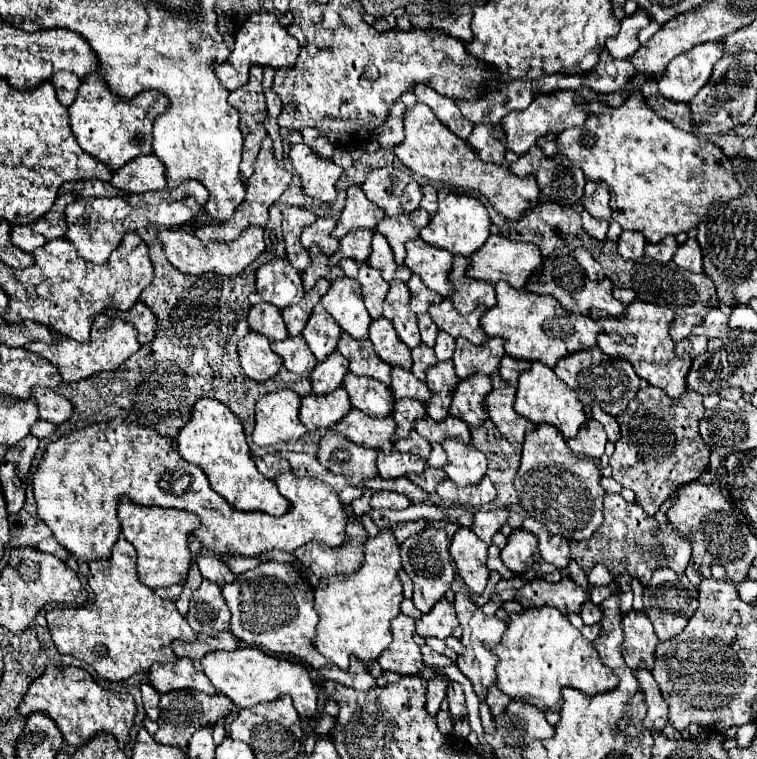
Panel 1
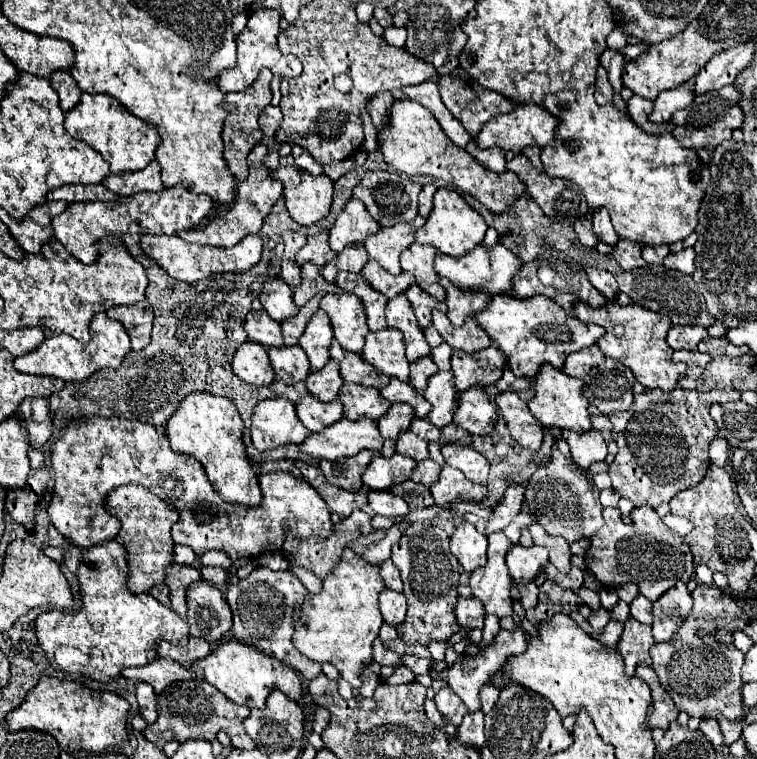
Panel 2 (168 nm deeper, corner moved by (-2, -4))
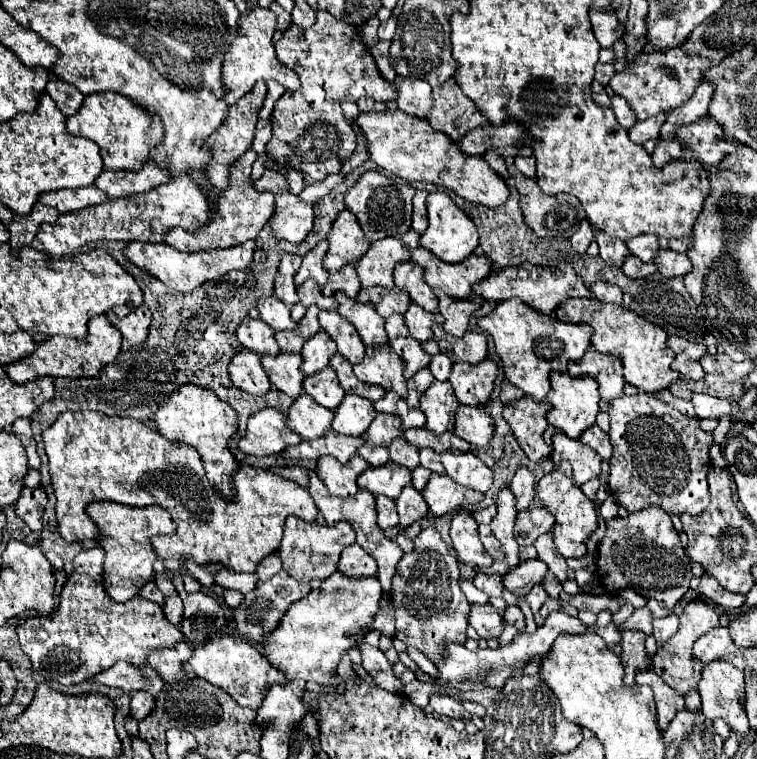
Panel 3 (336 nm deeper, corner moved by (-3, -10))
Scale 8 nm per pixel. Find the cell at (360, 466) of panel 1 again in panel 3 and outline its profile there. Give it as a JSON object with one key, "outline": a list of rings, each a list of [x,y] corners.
{"outline":[[[357,454],[347,462],[347,464],[341,464],[339,460],[331,458],[331,456],[323,456],[317,460],[317,476],[325,482],[325,486],[329,488],[329,492],[333,496],[339,496],[339,498],[349,498],[353,494],[357,494],[357,476],[367,470],[369,464],[359,458]]]}

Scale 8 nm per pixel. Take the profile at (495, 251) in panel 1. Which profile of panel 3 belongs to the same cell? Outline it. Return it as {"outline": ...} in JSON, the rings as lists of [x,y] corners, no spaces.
{"outline":[[[423,246],[415,248],[409,260],[423,268],[425,282],[431,288],[439,288],[451,298],[467,298],[471,294],[471,286],[493,272],[491,260],[487,260],[485,256],[473,254],[459,264],[449,264],[439,260]]]}

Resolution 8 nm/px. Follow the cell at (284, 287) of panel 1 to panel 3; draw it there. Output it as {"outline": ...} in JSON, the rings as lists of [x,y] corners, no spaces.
{"outline":[[[261,296],[257,302],[257,310],[261,320],[273,330],[295,330],[295,322],[291,320],[289,308],[275,296]]]}

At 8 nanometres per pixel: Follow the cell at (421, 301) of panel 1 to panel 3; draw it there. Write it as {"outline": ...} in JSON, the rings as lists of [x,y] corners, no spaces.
{"outline":[[[415,302],[409,304],[409,310],[405,314],[405,324],[409,328],[409,334],[417,342],[427,342],[433,338],[433,332],[431,332],[433,322],[437,322],[437,314],[427,314],[427,312],[419,310],[419,306],[415,306]]]}

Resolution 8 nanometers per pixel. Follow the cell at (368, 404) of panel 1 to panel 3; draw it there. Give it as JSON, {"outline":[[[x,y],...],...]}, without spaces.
{"outline":[[[345,394],[343,402],[335,410],[335,418],[331,422],[331,428],[339,434],[349,434],[349,436],[363,436],[369,424],[375,418],[375,408],[373,402],[367,402],[367,398],[355,398]]]}

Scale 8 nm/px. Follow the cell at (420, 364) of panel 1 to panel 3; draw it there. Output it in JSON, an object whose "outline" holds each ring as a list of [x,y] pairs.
{"outline":[[[419,370],[419,374],[415,374],[413,378],[409,378],[407,380],[407,392],[409,392],[409,396],[407,396],[407,404],[411,406],[411,408],[415,408],[417,406],[417,402],[419,402],[419,396],[433,384],[433,374],[431,374],[431,370]]]}

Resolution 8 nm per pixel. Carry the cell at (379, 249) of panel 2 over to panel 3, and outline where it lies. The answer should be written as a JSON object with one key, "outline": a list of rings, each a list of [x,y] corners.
{"outline":[[[409,230],[403,238],[383,238],[367,250],[367,254],[357,262],[357,274],[361,288],[381,286],[391,290],[393,284],[393,268],[399,262],[407,262],[411,250],[419,246],[419,234]]]}

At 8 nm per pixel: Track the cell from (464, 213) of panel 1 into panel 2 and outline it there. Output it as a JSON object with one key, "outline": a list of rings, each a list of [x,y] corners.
{"outline":[[[438,188],[438,192],[434,194],[434,208],[426,224],[416,232],[416,242],[430,244],[442,254],[462,256],[474,250],[478,244],[482,244],[486,230],[488,230],[488,224],[484,222],[484,218],[474,208],[470,208],[458,192],[448,190],[448,188]]]}

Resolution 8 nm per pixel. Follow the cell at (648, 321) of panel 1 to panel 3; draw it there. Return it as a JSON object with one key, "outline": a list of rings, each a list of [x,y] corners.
{"outline":[[[569,298],[555,308],[555,318],[563,322],[585,323],[593,328],[591,344],[603,354],[615,354],[623,362],[623,378],[641,392],[653,394],[671,386],[677,374],[669,368],[675,354],[665,346],[667,334],[661,326],[647,322],[623,306],[597,302],[595,298]]]}

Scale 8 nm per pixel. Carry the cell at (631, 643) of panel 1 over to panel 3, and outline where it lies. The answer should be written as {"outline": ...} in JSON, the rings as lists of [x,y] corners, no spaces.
{"outline":[[[623,630],[621,646],[623,646],[621,662],[625,668],[625,684],[633,686],[635,672],[649,668],[649,658],[645,652],[645,634],[639,630]]]}

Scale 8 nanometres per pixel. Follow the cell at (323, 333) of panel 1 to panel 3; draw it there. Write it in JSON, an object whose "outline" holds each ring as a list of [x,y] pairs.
{"outline":[[[319,330],[313,338],[309,338],[301,350],[303,356],[303,364],[301,370],[305,376],[311,376],[319,370],[323,370],[325,366],[329,366],[329,358],[337,352],[335,342],[331,342],[331,338],[327,338],[327,334],[323,334],[323,330]]]}

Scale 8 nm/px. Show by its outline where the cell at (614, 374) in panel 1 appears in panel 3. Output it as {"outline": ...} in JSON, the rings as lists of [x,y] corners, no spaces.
{"outline":[[[593,346],[587,348],[587,352],[583,354],[581,360],[569,362],[569,370],[571,376],[593,376],[599,382],[599,392],[603,400],[613,400],[623,396],[623,366],[619,362],[619,358],[611,356],[611,354],[599,354]]]}

